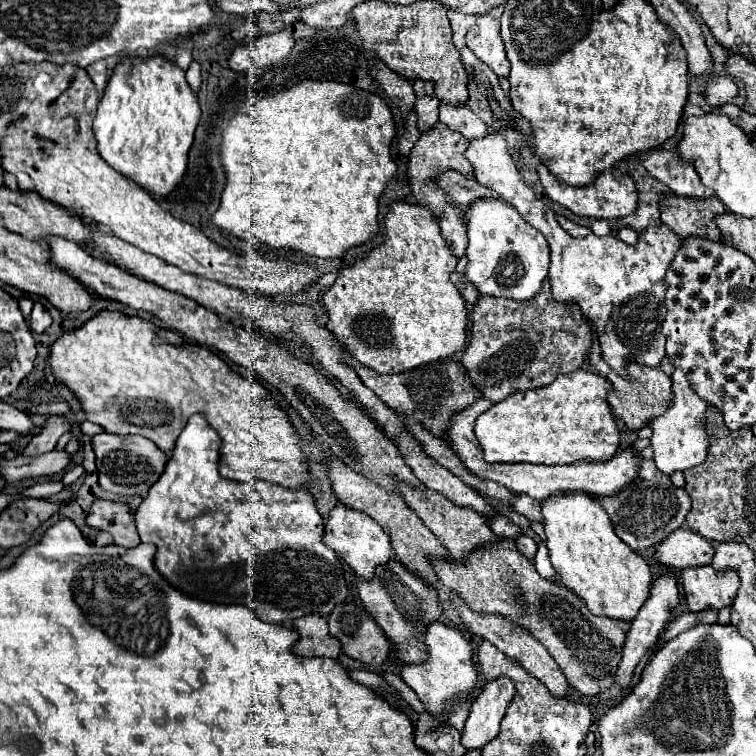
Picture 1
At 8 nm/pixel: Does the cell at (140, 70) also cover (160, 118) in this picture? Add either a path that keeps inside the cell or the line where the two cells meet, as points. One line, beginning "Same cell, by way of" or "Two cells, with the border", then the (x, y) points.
Same cell, by way of (153, 100), (157, 116)

